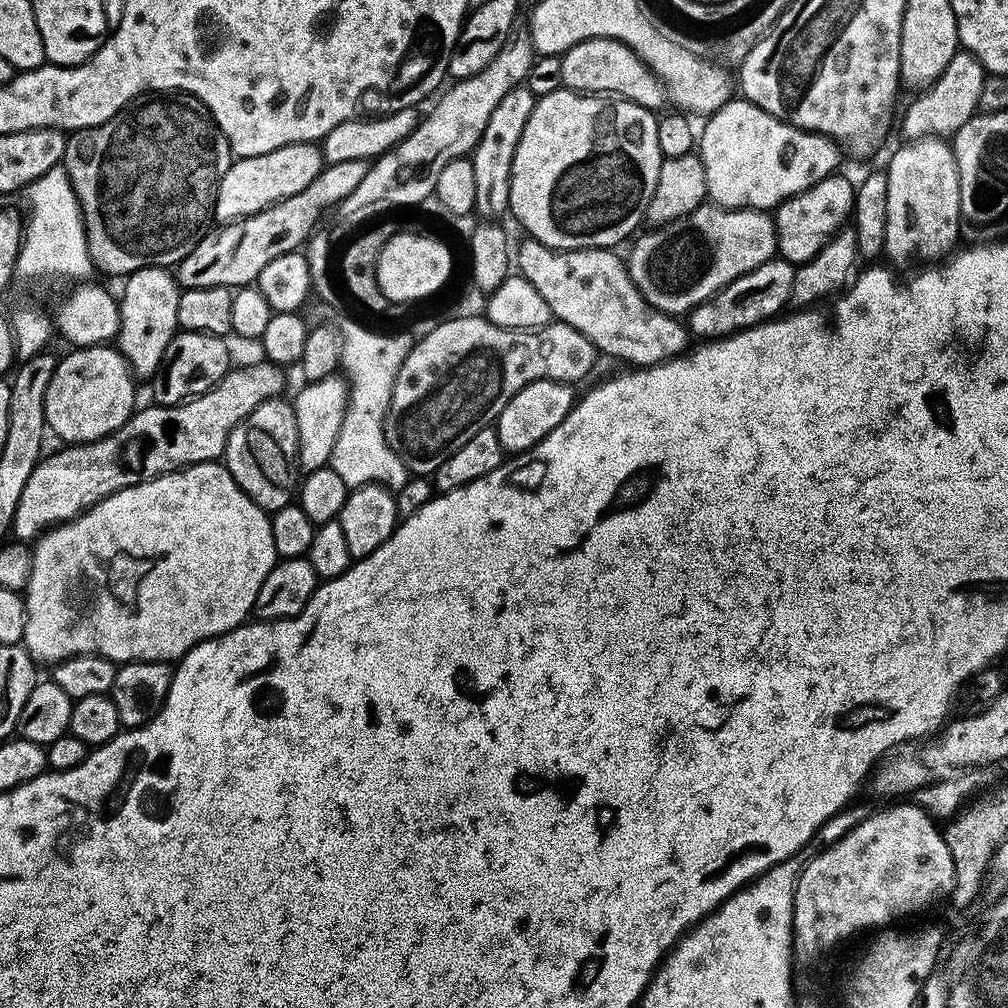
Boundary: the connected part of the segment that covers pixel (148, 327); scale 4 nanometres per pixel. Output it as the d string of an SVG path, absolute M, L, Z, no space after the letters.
M179 285L170 286L128 286L120 296L120 330L116 344L127 358L135 375L151 377L160 366L165 348L175 336L179 324L177 308L180 301Z

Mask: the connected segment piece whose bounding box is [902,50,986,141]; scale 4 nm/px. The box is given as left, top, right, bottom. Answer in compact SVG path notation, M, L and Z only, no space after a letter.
M960 50L950 60L946 70L928 89L919 93L918 99L912 101L906 108L902 118L903 139L920 140L922 137L935 135L946 138L955 135L961 126L970 119L978 108L980 92L986 73L976 56Z

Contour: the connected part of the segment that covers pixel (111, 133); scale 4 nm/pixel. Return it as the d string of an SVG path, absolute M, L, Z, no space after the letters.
M156 94L151 98L141 99L135 106L125 107L115 116L111 116L105 124L99 124L93 128L81 128L71 133L64 142L62 165L68 172L69 182L72 183L73 192L80 204L88 250L95 264L95 271L100 274L105 272L108 276L128 276L131 272L138 271L139 268L150 267L151 264L175 265L191 249L192 245L198 243L201 236L205 235L209 227L207 226L208 219L212 216L212 203L217 203L218 200L220 180L233 162L232 147L228 145L226 137L221 134L216 121L199 100L187 94Z

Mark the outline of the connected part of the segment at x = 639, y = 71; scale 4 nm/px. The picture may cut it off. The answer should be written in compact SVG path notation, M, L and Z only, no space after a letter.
M599 36L596 40L583 40L568 49L559 57L561 62L560 83L563 87L572 89L573 92L581 94L611 94L613 97L622 100L633 100L635 104L647 105L648 101L648 80L650 73L635 54L627 46L617 40L607 40Z

